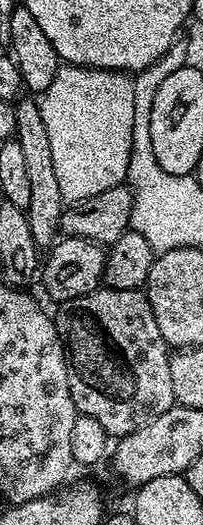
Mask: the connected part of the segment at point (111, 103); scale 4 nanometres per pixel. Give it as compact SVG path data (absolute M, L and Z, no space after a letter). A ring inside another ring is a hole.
M64 64L56 71L54 82L50 82L38 103L42 122L46 122L46 134L50 137L58 190L62 190L65 202L94 198L94 194L102 194L102 190L110 190L127 181L134 134L134 79L127 71Z

